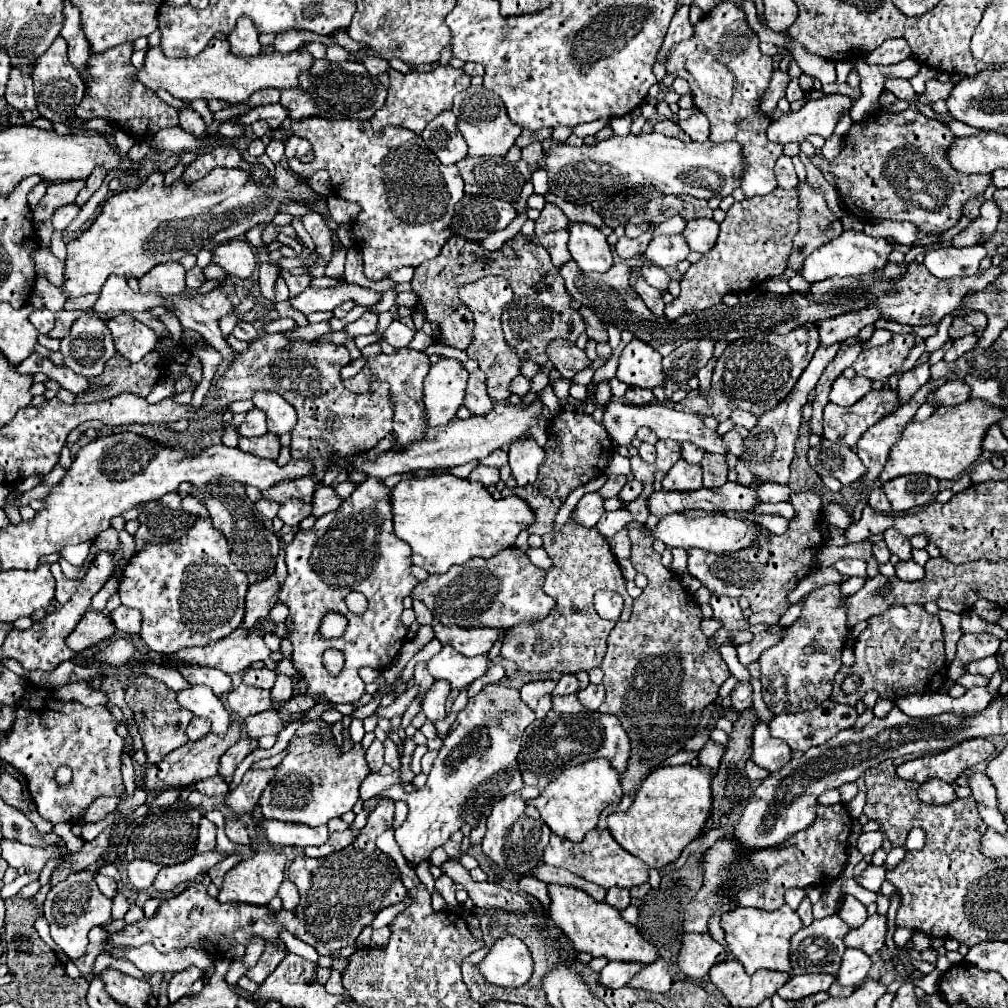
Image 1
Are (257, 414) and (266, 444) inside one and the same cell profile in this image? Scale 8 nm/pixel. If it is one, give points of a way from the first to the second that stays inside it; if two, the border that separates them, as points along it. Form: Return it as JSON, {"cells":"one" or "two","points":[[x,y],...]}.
{"cells":"two","points":[[239,436],[256,437],[266,435],[268,432]]}

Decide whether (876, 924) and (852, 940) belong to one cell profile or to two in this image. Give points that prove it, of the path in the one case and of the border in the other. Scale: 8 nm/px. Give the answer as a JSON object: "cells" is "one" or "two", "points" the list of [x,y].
{"cells":"one","points":[[864,934]]}

